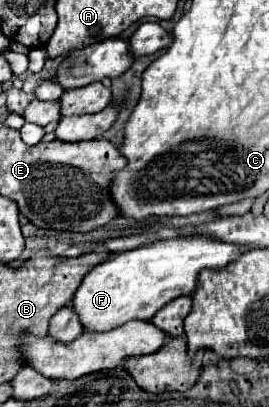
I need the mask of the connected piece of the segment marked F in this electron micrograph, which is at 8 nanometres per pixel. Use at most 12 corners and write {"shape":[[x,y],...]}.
{"shape":[[180,236],[84,276],[72,308],[90,332],[150,322],[252,246]]}

